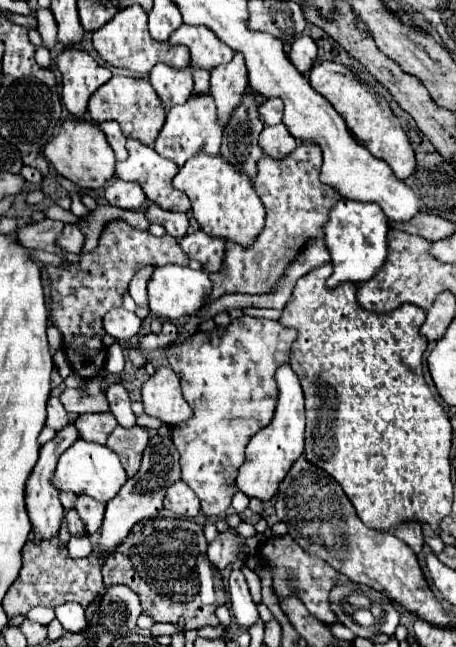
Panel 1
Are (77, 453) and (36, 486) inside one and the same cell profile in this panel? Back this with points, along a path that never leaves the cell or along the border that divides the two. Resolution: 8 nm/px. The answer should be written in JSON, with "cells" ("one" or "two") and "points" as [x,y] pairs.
{"cells":"two","points":[[61,491],[61,489],[56,488],[54,478],[58,460],[64,453],[64,450],[67,450],[79,439]]}

